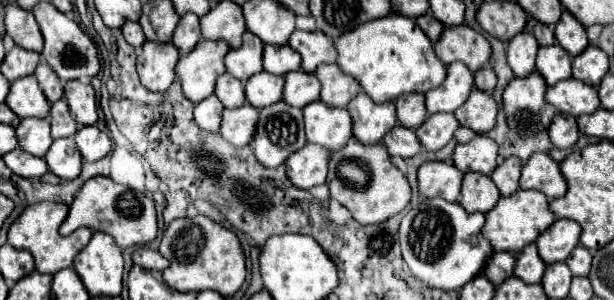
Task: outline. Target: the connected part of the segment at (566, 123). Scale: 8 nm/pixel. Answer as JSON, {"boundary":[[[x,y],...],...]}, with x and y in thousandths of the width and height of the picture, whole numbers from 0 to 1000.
{"boundary":[[[907,380],[894,420],[894,460],[914,500],[936,487],[943,467],[940,400],[923,380]]]}

